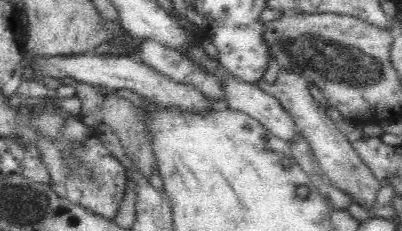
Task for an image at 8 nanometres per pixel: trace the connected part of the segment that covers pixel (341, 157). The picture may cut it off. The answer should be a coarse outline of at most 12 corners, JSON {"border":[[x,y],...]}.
{"border":[[281,68],[276,97],[309,142],[322,172],[353,203],[375,203],[379,180],[306,77]]}

